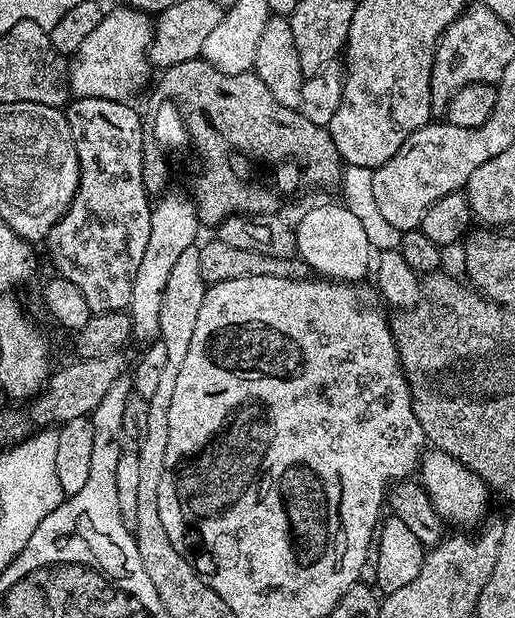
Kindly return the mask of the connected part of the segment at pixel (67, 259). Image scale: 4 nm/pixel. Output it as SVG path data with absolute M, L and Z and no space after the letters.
M75 97L65 107L67 123L71 126L71 136L75 139L75 148L77 149L77 157L79 158L79 184L77 185L77 193L73 197L73 201L69 205L67 212L60 217L57 225L53 225L53 229L49 229L45 246L47 246L47 255L51 258L52 265L56 267L54 270L61 277L65 277L65 281L73 281L73 285L77 285L77 289L84 295L89 309L96 315L109 313L110 311L127 311L130 308L131 298L133 297L133 280L137 277L137 269L141 265L141 256L145 254L145 245L149 245L149 225L151 224L151 208L153 203L147 194L145 185L142 184L145 123L143 127L138 113L130 107L131 105L130 102L117 99L98 99L97 97L80 99Z

